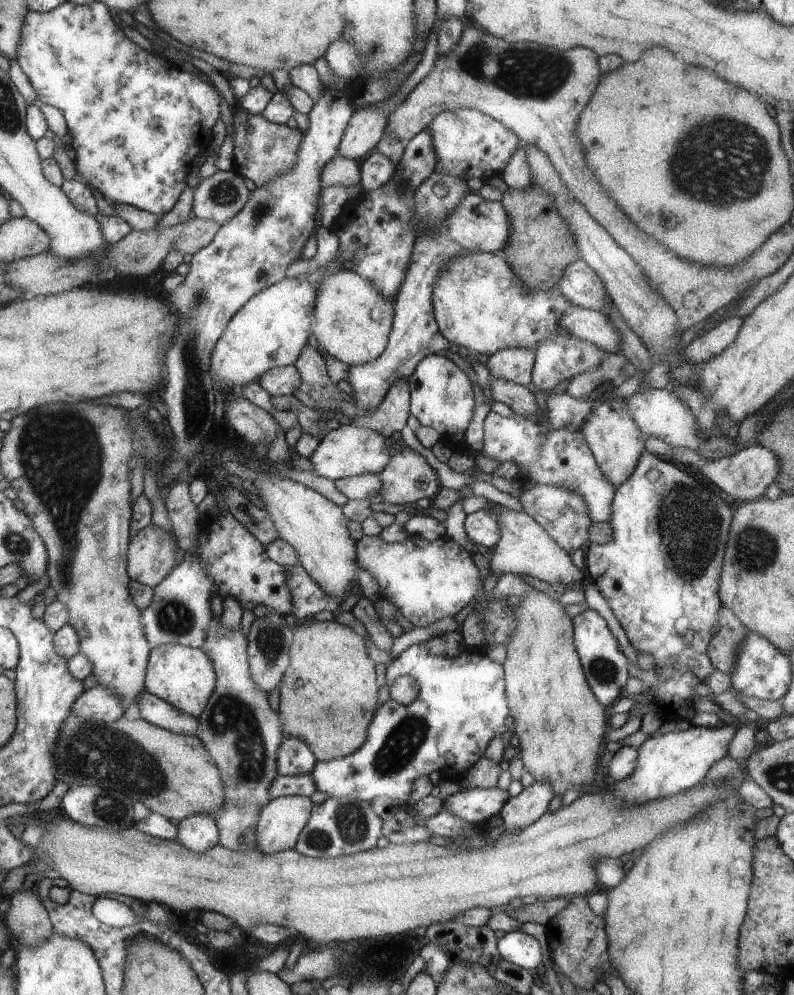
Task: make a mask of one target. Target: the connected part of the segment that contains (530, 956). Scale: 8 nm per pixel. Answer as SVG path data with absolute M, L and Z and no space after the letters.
M512 931L497 940L500 956L513 965L535 970L542 963L542 948L540 942L523 931Z

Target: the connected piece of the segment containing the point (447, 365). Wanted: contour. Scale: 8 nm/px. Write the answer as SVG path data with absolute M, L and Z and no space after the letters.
M439 355L426 357L407 381L411 394L409 413L416 416L421 426L440 431L445 440L455 434L465 436L474 416L474 392L470 378L452 360Z

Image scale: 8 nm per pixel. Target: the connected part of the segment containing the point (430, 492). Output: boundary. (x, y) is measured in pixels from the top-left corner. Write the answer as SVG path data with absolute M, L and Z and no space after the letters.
M411 448L398 451L379 477L383 482L379 494L390 504L414 506L420 498L432 500L441 488L434 469Z

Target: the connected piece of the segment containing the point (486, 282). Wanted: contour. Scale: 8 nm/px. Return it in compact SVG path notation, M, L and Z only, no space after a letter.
M476 251L457 254L447 263L434 292L435 321L439 323L442 334L447 337L449 343L462 346L470 354L476 354L483 360L505 348L535 351L542 341L555 335L572 336L560 322L561 316L572 306L575 305L557 286L545 291L529 291L527 284L515 273L506 256Z

